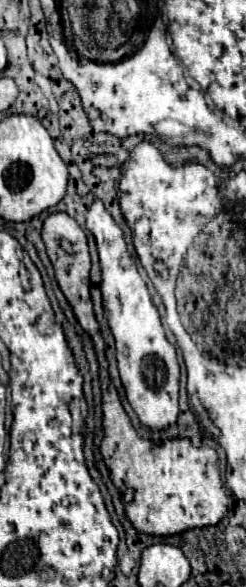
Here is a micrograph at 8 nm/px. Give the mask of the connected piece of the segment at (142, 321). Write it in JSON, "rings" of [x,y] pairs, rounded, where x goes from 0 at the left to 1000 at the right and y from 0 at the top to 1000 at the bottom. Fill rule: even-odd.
{"rings":[[[386,339],[354,363],[354,390],[386,400],[394,428],[411,441],[411,499],[427,537],[443,543],[492,649],[541,700],[565,707],[573,721],[614,731],[671,731],[711,721],[728,704],[728,615],[703,588],[679,581],[638,523],[614,516],[589,479],[557,462],[557,448],[516,428],[500,390],[427,356],[411,339]]]}

